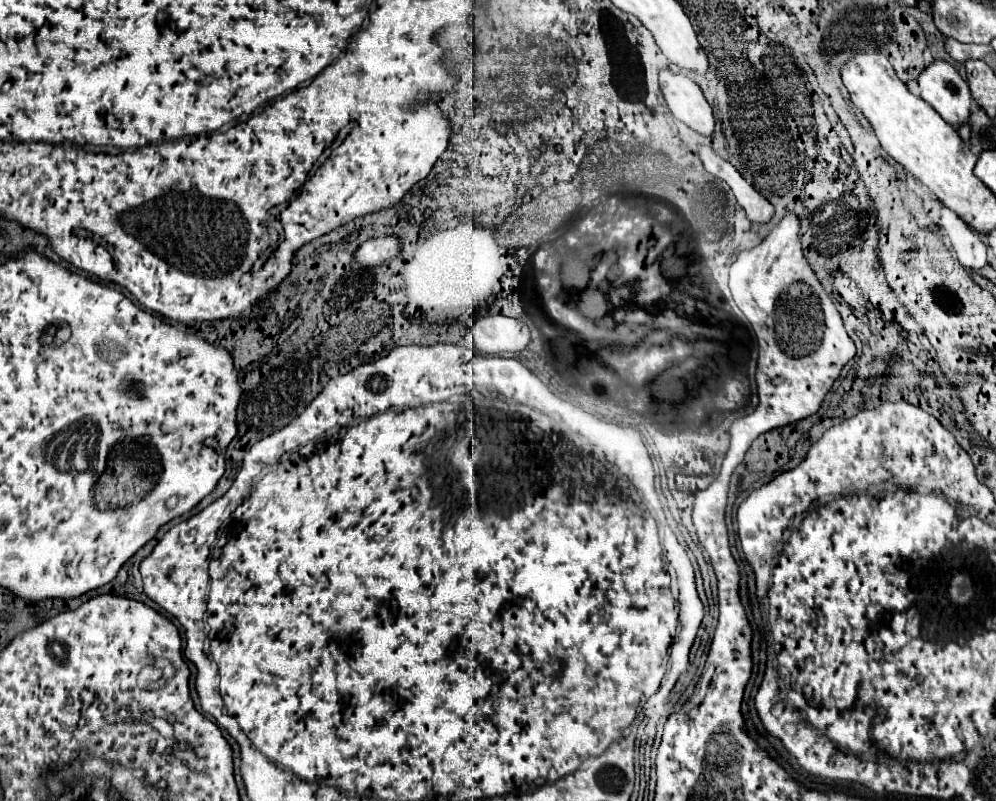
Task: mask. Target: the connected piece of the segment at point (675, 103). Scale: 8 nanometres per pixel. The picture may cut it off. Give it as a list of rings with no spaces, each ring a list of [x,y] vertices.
[[[664,67],[660,69],[660,89],[676,119],[680,119],[682,123],[686,123],[702,135],[712,135],[712,109],[696,81]]]

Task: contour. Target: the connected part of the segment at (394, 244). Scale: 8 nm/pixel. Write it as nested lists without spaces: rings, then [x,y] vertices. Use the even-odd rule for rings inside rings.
[[[398,235],[372,238],[355,252],[355,258],[364,267],[380,267],[392,263],[402,255],[402,239]]]

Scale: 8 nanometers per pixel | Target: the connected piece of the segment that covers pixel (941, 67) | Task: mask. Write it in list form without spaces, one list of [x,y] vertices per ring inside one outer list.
[[[932,61],[918,77],[920,97],[938,111],[944,121],[958,127],[970,115],[970,89],[958,71],[946,61]]]

